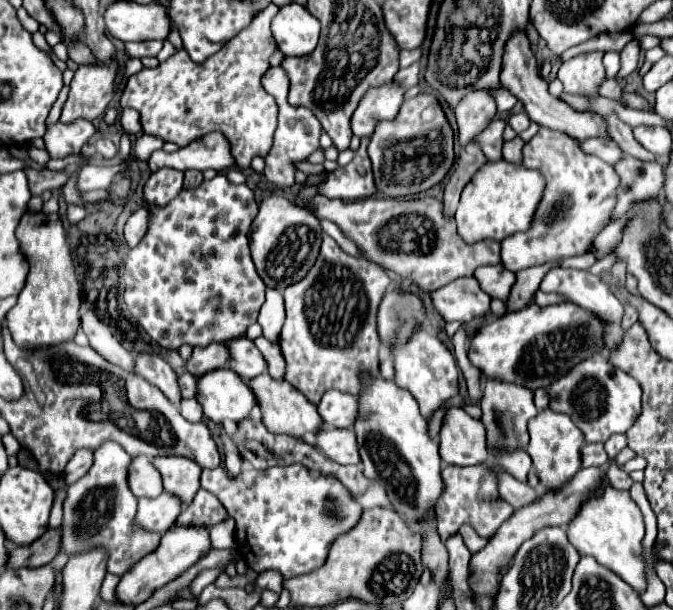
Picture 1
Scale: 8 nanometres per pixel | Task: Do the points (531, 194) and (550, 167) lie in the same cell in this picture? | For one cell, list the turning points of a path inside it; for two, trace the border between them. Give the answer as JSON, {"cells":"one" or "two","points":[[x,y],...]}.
{"cells":"two","points":[[500,242],[503,242],[509,235],[528,231],[532,227],[534,216],[546,187],[546,179],[541,171],[537,168],[523,167],[521,164]]}

